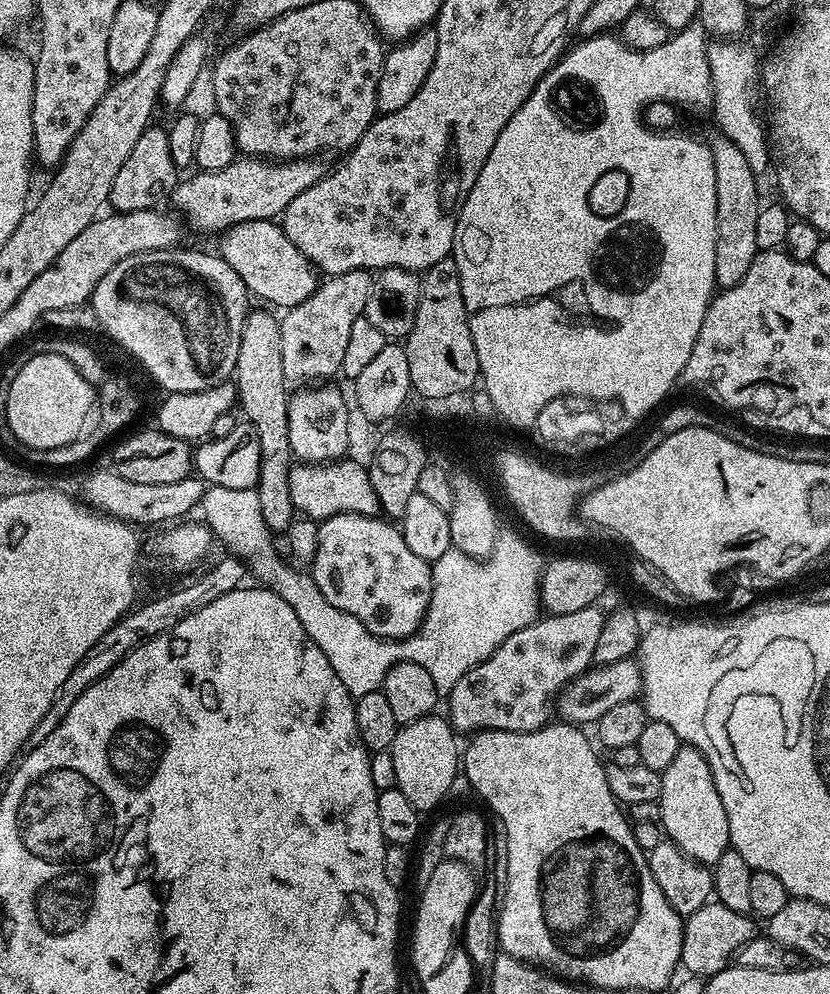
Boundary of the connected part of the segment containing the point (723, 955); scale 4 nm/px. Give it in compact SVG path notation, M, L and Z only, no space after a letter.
M709 902L694 910L694 914L690 914L684 920L680 955L683 971L685 968L685 973L707 978L729 967L740 948L746 946L746 942L750 942L752 937L757 935L758 928L755 922L757 923L751 915L730 910L730 906L722 906L718 902Z

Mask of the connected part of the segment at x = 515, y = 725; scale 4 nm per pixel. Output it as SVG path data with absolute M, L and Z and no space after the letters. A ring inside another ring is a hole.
M593 606L586 610L574 610L574 614L545 615L536 623L510 634L510 638L506 638L506 642L502 642L502 646L498 646L490 658L474 666L474 670L462 674L452 691L447 693L448 723L460 734L475 734L486 728L507 732L533 732L543 728L553 715L556 697L561 690L593 667L594 646L598 643L598 634L602 634L605 617L605 613L598 609Z

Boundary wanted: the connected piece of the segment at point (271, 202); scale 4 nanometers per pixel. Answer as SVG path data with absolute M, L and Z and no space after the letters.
M237 158L222 170L197 171L189 180L181 179L171 193L175 211L192 228L200 232L223 233L234 224L255 220L276 220L302 190L310 190L326 175L326 168L316 158L303 160L269 160L267 158Z

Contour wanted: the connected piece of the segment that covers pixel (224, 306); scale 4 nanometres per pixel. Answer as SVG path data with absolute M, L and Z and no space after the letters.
M184 247L163 248L122 258L122 262L98 282L90 301L97 325L105 328L109 338L117 340L168 394L210 390L235 373L244 319L250 311L247 286L219 254L212 253L211 256L208 252Z

